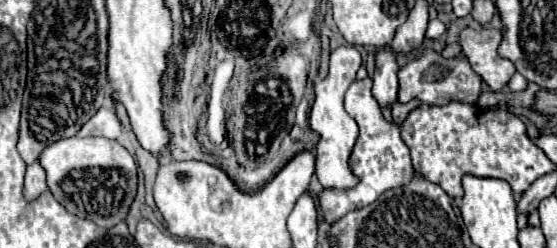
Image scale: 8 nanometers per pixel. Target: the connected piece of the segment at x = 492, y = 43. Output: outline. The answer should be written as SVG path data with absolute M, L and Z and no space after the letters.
M465 28L461 32L461 48L469 58L471 68L491 86L491 90L501 90L509 78L515 74L511 60L501 58L497 48L503 40L503 30Z

